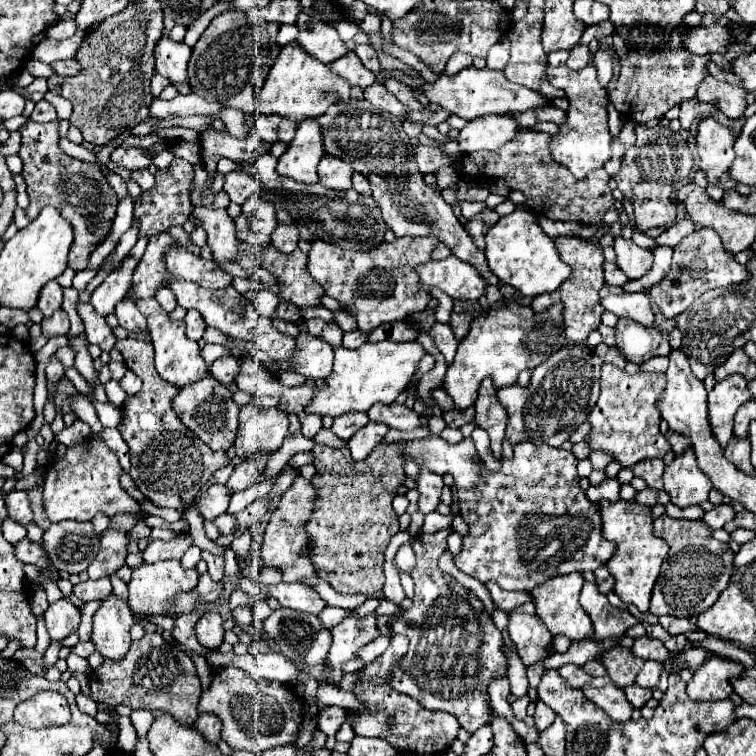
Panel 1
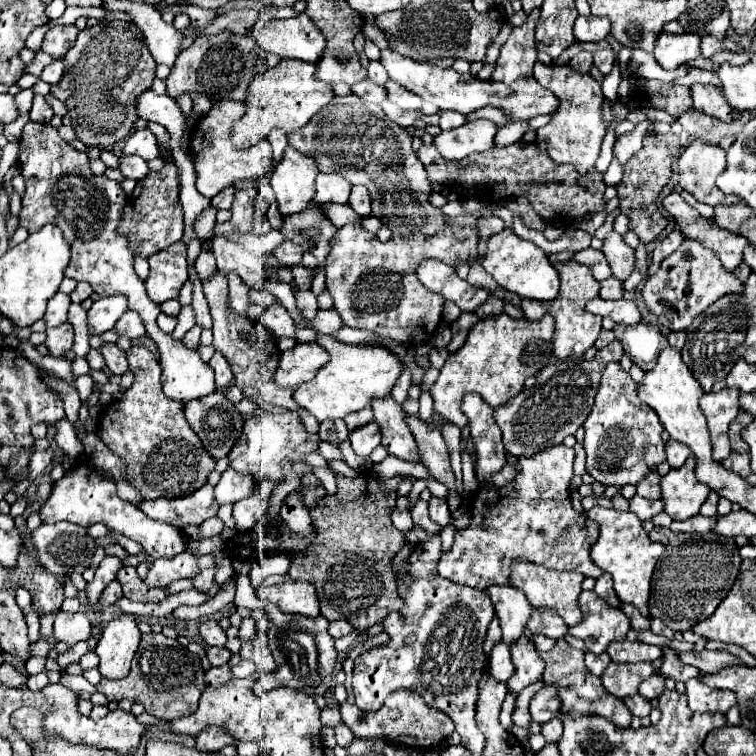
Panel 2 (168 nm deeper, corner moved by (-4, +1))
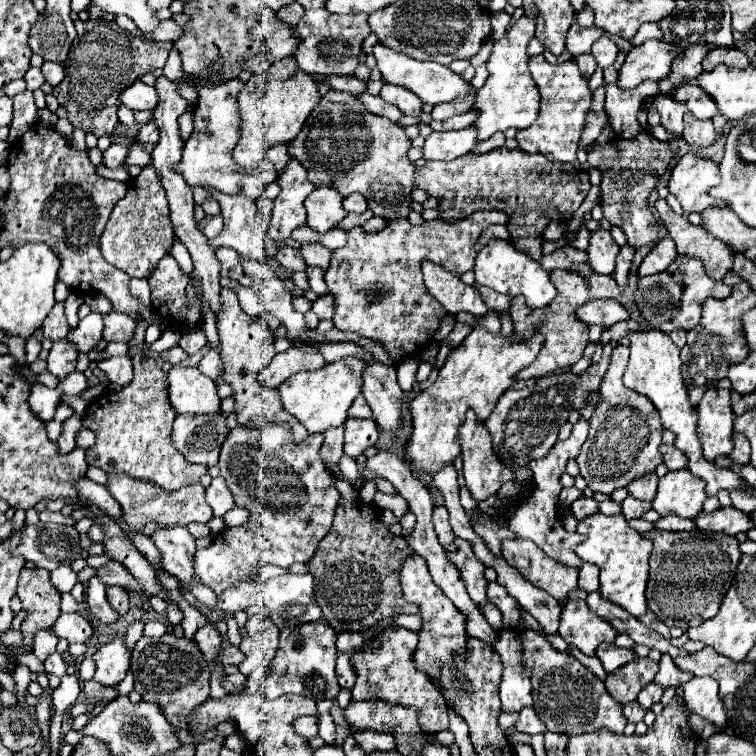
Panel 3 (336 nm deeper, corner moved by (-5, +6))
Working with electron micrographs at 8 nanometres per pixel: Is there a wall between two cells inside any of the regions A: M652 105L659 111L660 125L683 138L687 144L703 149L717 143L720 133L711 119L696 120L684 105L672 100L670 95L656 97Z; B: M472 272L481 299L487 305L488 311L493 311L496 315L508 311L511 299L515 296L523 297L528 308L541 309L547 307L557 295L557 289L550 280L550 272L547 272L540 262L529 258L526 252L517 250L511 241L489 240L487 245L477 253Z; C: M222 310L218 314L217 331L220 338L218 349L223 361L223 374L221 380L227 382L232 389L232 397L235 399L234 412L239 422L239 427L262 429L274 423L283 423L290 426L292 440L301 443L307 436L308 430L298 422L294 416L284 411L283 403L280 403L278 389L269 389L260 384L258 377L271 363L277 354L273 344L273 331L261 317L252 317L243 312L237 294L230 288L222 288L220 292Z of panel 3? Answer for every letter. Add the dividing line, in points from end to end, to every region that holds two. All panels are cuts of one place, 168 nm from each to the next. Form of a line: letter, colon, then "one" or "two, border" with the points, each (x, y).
A: two, border (688, 111), (683, 117), (681, 136)
B: two, border (478, 287), (489, 287), (511, 298)
C: one

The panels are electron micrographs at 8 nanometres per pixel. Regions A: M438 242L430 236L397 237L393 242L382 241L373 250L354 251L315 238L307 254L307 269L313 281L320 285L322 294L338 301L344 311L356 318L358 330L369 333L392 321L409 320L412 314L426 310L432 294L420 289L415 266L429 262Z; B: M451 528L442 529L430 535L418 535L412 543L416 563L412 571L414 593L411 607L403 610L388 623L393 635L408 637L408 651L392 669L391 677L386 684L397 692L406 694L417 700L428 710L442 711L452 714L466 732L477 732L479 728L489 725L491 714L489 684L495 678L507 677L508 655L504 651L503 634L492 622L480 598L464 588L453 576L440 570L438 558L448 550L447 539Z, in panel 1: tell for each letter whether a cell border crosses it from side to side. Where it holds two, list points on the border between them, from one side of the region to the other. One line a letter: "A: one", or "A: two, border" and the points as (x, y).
A: one
B: one

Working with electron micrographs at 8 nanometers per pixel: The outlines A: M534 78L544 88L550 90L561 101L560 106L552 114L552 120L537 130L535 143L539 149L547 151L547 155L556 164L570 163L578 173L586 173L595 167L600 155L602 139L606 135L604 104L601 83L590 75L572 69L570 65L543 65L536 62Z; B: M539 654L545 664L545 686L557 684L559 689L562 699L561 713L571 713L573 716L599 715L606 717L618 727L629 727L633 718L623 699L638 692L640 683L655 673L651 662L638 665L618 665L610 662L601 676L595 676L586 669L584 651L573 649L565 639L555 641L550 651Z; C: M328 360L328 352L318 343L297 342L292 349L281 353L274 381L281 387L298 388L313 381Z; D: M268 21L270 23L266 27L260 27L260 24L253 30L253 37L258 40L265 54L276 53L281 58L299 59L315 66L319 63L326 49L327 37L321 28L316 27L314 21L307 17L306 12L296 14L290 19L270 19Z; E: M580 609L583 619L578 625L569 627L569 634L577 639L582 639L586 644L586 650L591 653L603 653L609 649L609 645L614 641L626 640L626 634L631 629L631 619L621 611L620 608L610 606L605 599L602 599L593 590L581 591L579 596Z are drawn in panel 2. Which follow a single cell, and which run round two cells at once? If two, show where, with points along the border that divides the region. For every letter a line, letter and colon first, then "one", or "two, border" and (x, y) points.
A: one
B: two, border (601, 676), (601, 684), (605, 690), (622, 700)
C: one
D: one
E: one

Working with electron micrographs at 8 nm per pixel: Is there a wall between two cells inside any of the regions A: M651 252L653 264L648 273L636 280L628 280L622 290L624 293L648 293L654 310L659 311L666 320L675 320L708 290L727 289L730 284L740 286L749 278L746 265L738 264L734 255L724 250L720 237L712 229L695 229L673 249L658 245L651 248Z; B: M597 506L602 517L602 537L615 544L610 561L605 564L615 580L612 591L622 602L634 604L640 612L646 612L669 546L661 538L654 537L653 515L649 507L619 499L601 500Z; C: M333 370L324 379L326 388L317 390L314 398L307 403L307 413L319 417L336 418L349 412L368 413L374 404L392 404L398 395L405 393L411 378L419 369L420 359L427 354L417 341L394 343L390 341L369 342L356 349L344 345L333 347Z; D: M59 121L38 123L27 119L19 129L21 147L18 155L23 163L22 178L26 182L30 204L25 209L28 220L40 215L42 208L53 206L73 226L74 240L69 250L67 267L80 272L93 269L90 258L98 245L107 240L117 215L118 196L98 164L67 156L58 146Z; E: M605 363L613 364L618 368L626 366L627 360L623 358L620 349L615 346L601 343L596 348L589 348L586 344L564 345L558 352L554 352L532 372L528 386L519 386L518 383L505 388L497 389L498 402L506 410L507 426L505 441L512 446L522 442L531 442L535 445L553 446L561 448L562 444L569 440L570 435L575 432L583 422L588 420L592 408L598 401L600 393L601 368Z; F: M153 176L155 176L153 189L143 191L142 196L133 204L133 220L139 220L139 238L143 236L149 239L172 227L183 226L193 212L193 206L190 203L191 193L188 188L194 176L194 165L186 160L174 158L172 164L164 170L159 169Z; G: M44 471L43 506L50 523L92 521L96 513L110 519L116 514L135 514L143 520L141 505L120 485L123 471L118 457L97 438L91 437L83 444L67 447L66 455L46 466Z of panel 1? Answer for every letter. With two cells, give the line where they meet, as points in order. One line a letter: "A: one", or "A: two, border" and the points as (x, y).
A: two, border (673, 249), (669, 271), (659, 281), (651, 285), (647, 292)
B: one
C: one
D: one
E: one
F: one
G: one

